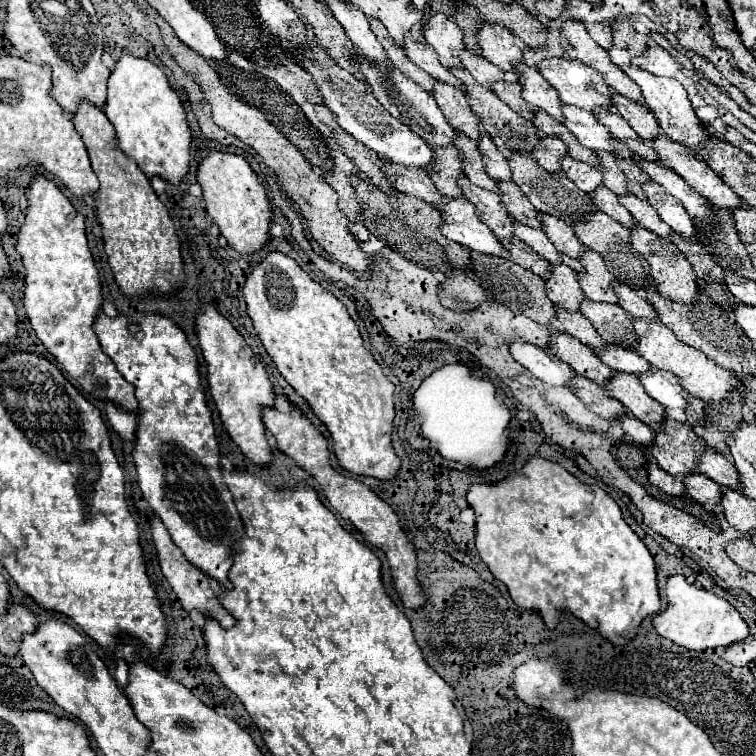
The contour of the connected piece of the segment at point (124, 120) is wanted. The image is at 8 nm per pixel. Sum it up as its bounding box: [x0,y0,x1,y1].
[104,56,192,184]

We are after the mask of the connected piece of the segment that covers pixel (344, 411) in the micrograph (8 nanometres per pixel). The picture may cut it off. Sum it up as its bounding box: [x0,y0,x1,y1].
[242,252,400,482]

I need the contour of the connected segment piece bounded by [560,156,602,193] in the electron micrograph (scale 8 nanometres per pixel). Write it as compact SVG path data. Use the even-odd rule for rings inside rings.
M564 156L560 160L560 168L582 192L590 193L592 190L596 190L598 186L602 186L600 170L590 168L584 162L578 162L578 160L570 158L570 156Z

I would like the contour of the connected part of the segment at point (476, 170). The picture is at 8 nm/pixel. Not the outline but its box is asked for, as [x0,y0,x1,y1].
[454,130,498,194]

